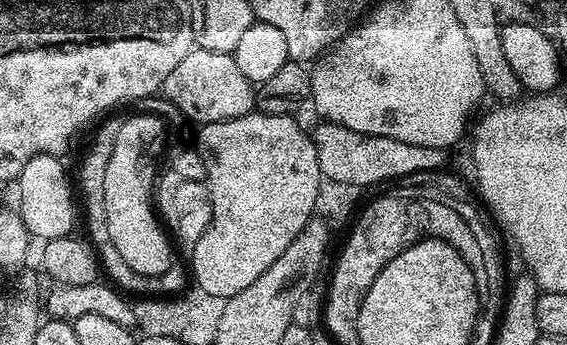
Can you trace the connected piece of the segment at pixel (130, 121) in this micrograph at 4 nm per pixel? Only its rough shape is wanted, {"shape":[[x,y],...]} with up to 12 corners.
{"shape":[[163,117],[122,120],[104,177],[112,246],[163,276],[171,241],[138,180],[138,140]]}

